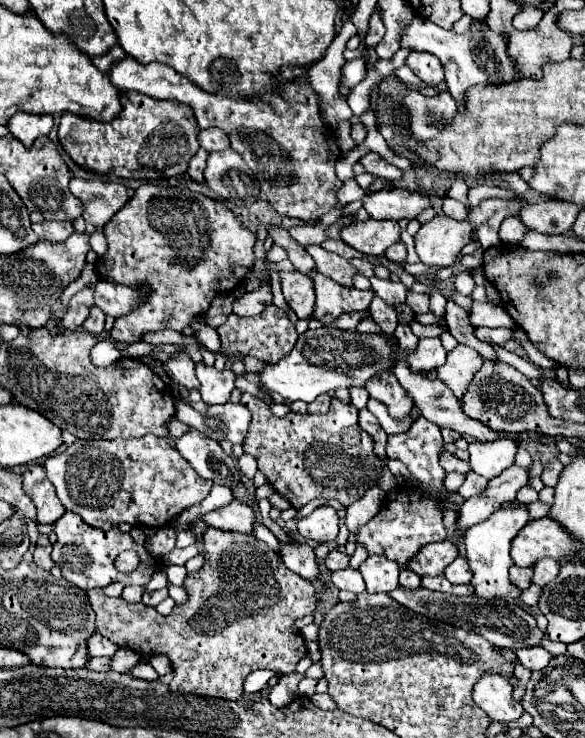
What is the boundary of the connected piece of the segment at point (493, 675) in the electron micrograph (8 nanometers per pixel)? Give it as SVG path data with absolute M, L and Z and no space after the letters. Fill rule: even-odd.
M486 672L482 680L474 686L472 698L476 706L480 706L492 720L496 722L512 722L520 718L524 712L514 704L514 684L510 682L514 676L502 676L502 672Z

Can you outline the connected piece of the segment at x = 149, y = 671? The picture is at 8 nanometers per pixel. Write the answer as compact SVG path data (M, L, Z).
M140 660L132 670L130 670L132 676L136 678L144 678L144 680L158 680L158 672L152 668L152 664L148 660Z

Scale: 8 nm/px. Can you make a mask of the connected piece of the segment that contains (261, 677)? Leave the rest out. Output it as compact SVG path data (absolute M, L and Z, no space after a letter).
M256 670L250 673L244 681L244 691L248 694L260 692L274 675L271 670Z

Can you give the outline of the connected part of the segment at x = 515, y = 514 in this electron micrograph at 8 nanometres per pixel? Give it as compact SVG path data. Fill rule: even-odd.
M518 504L512 508L500 508L496 510L486 522L478 522L474 528L468 528L464 534L464 546L466 546L466 558L474 572L472 586L476 588L476 596L480 598L518 598L520 590L510 584L508 580L508 568L514 564L510 558L510 542L518 534L518 530L530 520L526 504Z

